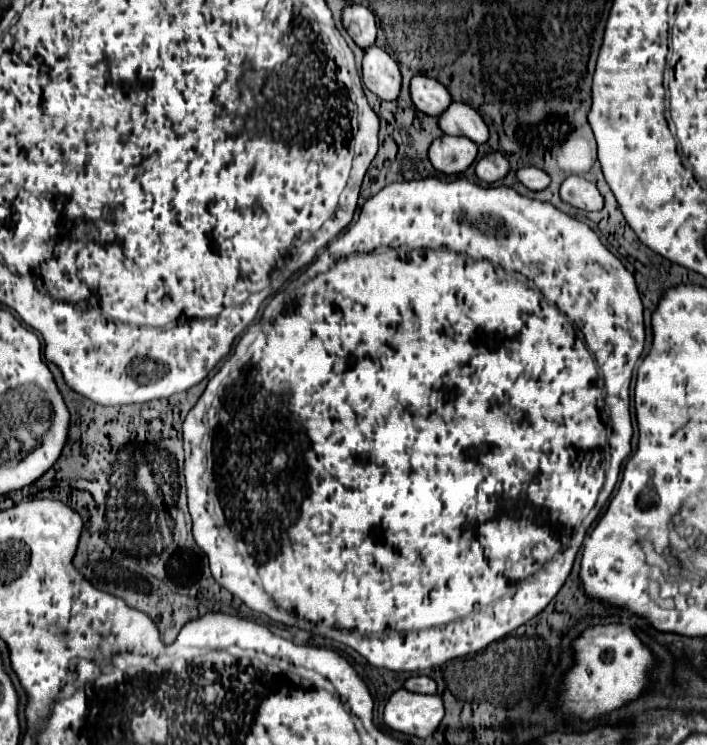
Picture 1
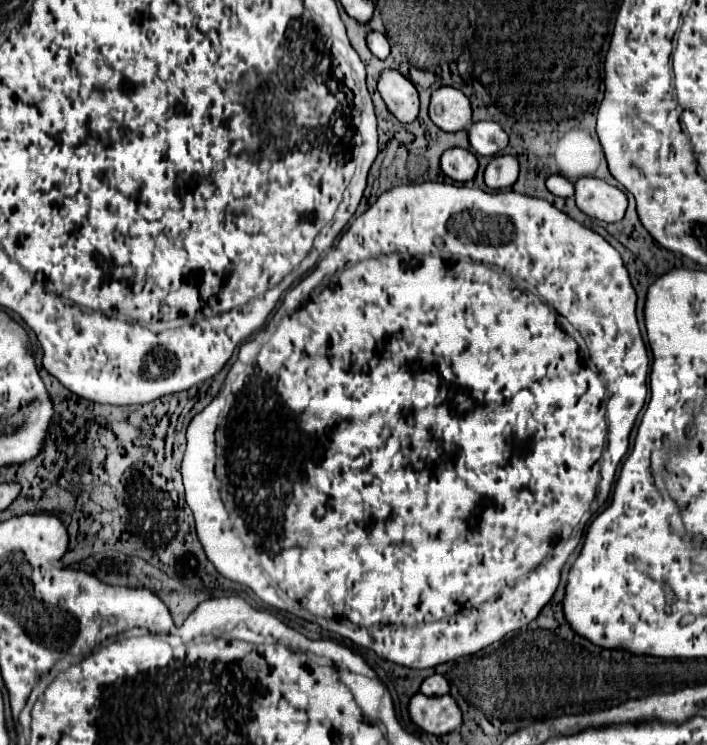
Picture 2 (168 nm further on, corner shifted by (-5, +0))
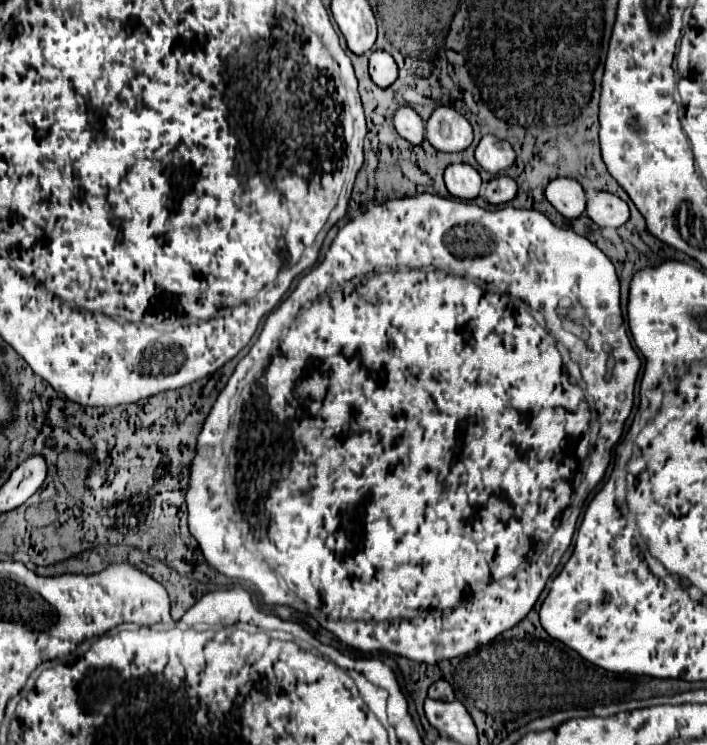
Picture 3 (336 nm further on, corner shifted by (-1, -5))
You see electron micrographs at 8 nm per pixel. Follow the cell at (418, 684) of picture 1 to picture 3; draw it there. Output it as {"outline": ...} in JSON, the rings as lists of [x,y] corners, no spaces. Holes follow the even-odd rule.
{"outline":[[[438,680],[430,686],[428,690],[428,696],[434,698],[434,700],[454,700],[454,688],[446,682],[446,680]]]}

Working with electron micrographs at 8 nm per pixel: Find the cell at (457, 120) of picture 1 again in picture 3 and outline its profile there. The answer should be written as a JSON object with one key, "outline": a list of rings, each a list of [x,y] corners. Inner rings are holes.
{"outline":[[[484,136],[476,148],[476,160],[486,172],[498,176],[500,172],[514,166],[516,152],[506,140],[498,140],[496,136]]]}

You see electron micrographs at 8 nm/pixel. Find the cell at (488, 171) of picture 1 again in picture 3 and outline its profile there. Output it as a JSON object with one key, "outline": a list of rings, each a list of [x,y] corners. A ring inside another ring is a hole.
{"outline":[[[504,174],[494,176],[494,178],[488,182],[486,190],[484,190],[484,198],[486,198],[490,204],[494,204],[494,206],[506,204],[506,202],[510,202],[514,196],[516,196],[516,182],[514,182],[510,176],[504,176]]]}

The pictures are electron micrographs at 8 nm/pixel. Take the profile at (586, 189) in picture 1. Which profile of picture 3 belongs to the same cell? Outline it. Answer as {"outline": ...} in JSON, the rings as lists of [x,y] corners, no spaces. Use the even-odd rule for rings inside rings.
{"outline":[[[596,192],[588,200],[586,214],[602,228],[606,228],[606,226],[620,228],[630,218],[628,204],[624,200],[620,200],[616,194],[608,194],[608,192]]]}

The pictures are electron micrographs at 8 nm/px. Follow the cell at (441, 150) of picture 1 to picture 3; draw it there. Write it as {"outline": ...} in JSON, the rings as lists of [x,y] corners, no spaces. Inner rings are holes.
{"outline":[[[452,164],[444,172],[446,188],[452,196],[462,200],[474,200],[480,194],[480,174],[468,164]]]}

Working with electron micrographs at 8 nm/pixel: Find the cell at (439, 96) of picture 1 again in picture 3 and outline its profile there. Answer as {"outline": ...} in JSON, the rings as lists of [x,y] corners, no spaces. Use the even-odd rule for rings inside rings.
{"outline":[[[440,106],[426,122],[426,138],[440,152],[462,152],[472,144],[470,122],[454,108]]]}

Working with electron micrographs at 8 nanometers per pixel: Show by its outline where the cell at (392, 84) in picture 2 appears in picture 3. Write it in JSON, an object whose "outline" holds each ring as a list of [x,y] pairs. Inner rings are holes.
{"outline":[[[400,108],[394,116],[394,126],[396,132],[406,138],[412,146],[420,146],[426,140],[426,128],[424,120],[412,110],[412,108]]]}

